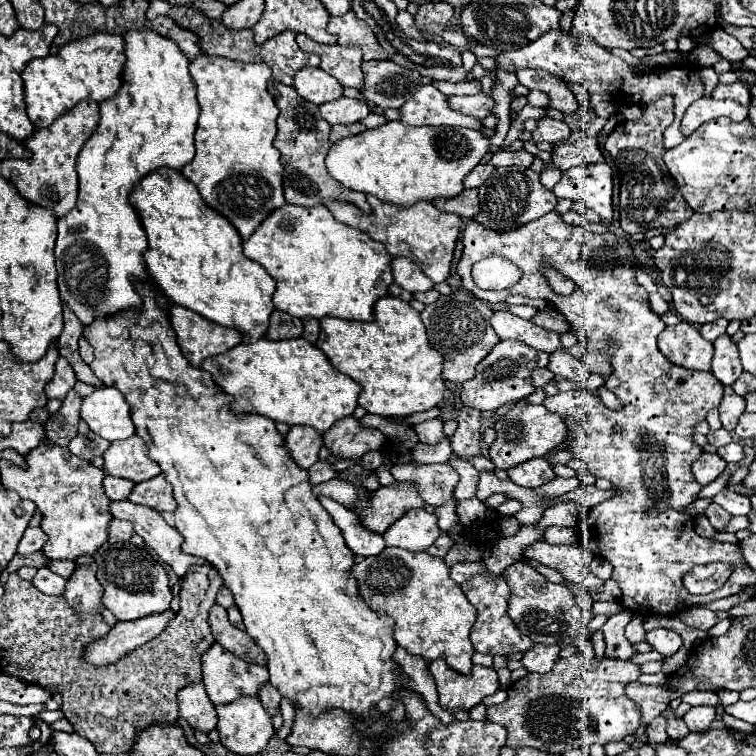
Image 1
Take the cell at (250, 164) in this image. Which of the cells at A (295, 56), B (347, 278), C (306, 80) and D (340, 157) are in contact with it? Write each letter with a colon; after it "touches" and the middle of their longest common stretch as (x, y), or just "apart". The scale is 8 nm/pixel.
A: touches (268, 67)
B: touches (264, 220)
C: apart
D: apart

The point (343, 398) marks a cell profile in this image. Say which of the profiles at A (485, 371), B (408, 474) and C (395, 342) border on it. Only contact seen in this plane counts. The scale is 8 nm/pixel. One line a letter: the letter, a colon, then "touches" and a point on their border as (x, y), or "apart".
A: apart
B: apart
C: touches (341, 371)

